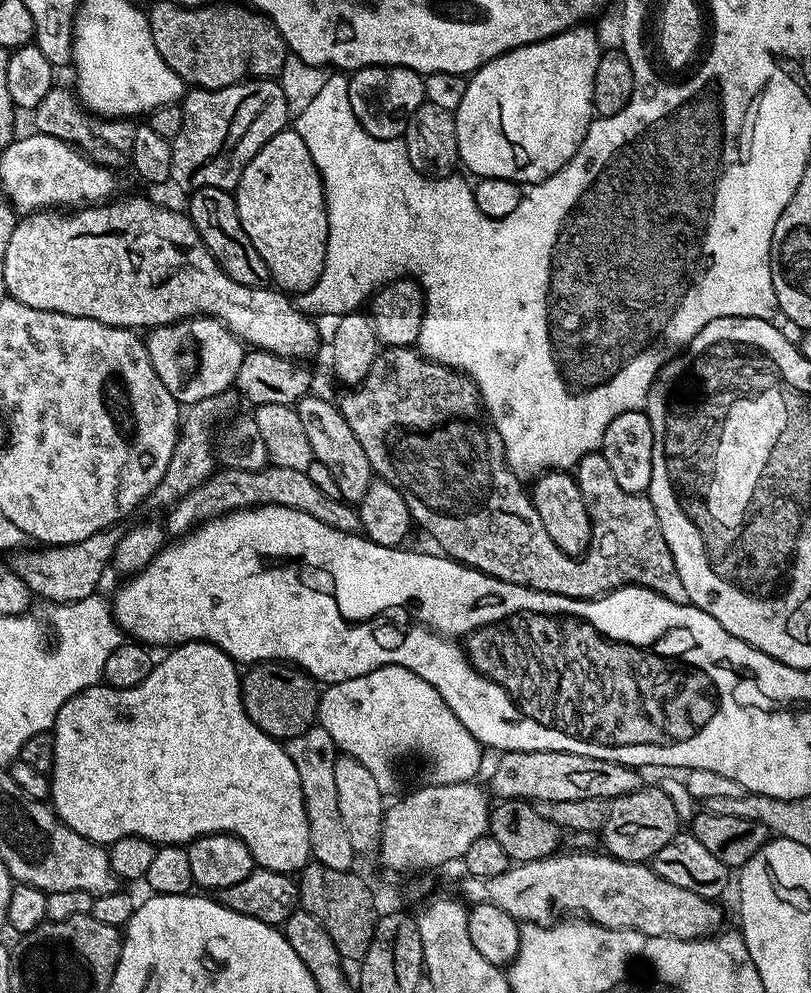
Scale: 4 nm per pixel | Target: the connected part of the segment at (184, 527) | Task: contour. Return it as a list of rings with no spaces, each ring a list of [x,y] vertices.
[[[269,466],[262,470],[234,470],[221,467],[213,472],[210,479],[202,482],[202,486],[198,486],[167,509],[166,528],[173,537],[179,538],[206,520],[224,516],[227,512],[236,512],[239,508],[260,508],[263,504],[277,504],[302,510],[302,514],[310,514],[311,517],[318,518],[318,522],[326,522],[332,528],[340,528],[344,532],[356,532],[360,527],[359,511],[351,503],[322,494],[322,490],[318,490],[318,486],[310,482],[307,472]]]

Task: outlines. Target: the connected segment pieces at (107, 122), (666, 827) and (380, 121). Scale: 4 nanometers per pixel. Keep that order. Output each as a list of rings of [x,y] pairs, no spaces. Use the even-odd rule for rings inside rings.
[[[53,86],[50,94],[46,94],[42,102],[38,102],[34,116],[36,116],[35,131],[50,134],[52,140],[61,140],[74,146],[86,158],[101,164],[103,168],[127,169],[132,163],[137,121],[132,118],[105,118],[88,111],[71,87],[68,89]]]
[[[641,786],[638,791],[611,801],[602,829],[603,851],[615,860],[635,864],[648,862],[658,854],[658,850],[662,850],[662,846],[666,846],[666,842],[675,838],[681,828],[680,812],[676,809],[675,802],[660,788]]]
[[[389,64],[358,68],[348,76],[348,97],[354,118],[358,118],[358,122],[371,136],[394,140],[403,137],[414,110],[425,103],[424,76],[409,68]]]

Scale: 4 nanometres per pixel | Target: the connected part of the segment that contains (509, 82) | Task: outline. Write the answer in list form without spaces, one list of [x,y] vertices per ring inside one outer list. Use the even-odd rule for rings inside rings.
[[[577,26],[568,28],[556,36],[510,50],[506,54],[486,62],[477,72],[471,73],[467,77],[466,95],[462,98],[462,106],[458,106],[458,110],[454,115],[456,118],[459,163],[463,166],[465,164],[473,172],[473,177],[506,178],[521,186],[531,186],[533,184],[540,184],[546,178],[550,178],[558,170],[562,170],[562,166],[566,166],[566,162],[570,162],[570,158],[574,158],[578,146],[582,146],[582,138],[586,138],[586,130],[590,130],[594,119],[594,109],[592,107],[594,70],[598,70],[598,62],[600,61],[602,51],[602,43],[600,44],[599,38],[596,37],[595,30],[588,27]]]

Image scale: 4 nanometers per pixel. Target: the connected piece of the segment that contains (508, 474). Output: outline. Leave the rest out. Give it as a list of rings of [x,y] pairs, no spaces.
[[[385,347],[365,380],[344,393],[345,396],[338,400],[339,410],[362,444],[373,473],[379,479],[390,482],[390,486],[406,498],[413,521],[432,535],[433,542],[440,547],[437,549],[443,555],[502,582],[575,600],[594,600],[628,584],[636,584],[639,588],[654,590],[670,602],[688,603],[686,585],[678,575],[670,546],[666,546],[666,538],[651,500],[647,495],[627,492],[618,486],[603,451],[586,454],[574,469],[590,514],[592,537],[583,556],[568,556],[558,550],[558,546],[554,546],[554,538],[546,534],[546,526],[542,526],[542,518],[538,518],[538,510],[534,510],[531,495],[525,485],[524,488],[520,485],[523,484],[521,477],[508,464],[498,430],[476,420],[448,420],[448,416],[463,414],[460,400],[477,399],[476,385],[464,373],[425,360],[415,347]]]

